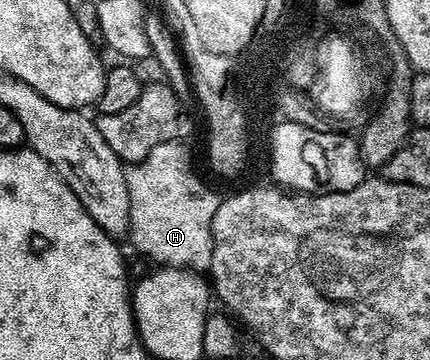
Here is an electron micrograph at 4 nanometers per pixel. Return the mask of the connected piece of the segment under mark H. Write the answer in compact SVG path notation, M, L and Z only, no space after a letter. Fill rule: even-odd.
M173 141L171 143L163 143L154 149L150 149L150 153L141 161L141 163L131 164L127 168L128 176L128 192L130 193L130 240L148 259L153 259L153 264L163 265L165 267L186 267L189 271L204 273L211 268L212 265L212 222L214 221L214 213L218 209L221 196L215 195L202 180L196 176L196 171L192 168L192 163L188 160L188 151L183 147L183 142Z

